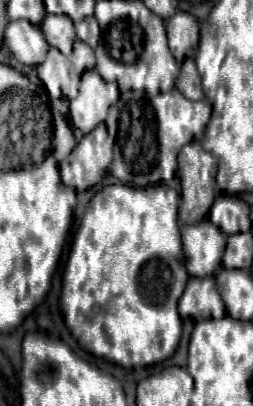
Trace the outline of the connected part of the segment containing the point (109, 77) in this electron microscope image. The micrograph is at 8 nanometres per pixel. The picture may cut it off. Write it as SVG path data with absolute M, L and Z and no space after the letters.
M162 20L162 30L164 34L158 34L160 38L150 38L150 28L143 28L144 31L144 49L142 54L132 64L118 62L114 58L110 58L110 54L106 52L106 48L100 44L96 48L96 72L106 80L106 82L116 82L120 92L128 90L144 90L147 96L159 94L160 92L168 92L174 88L176 76L178 76L178 68L174 58L168 52L166 46L166 30L164 20Z

